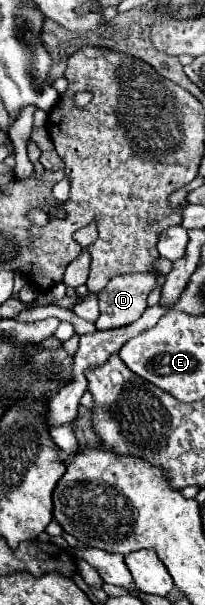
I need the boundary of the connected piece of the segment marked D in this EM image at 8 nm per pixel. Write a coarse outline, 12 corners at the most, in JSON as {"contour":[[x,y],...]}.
{"contour":[[157,272],[119,274],[99,292],[97,330],[121,328],[145,312]]}

